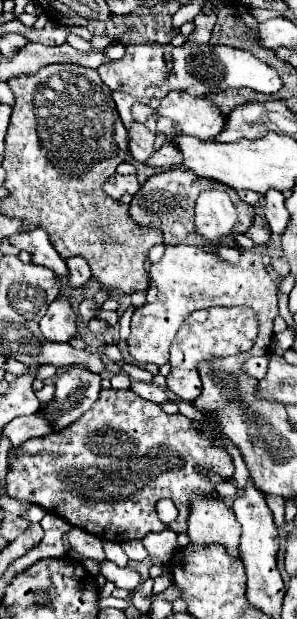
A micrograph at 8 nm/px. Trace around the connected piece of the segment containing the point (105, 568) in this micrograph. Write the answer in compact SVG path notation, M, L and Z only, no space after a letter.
M84 562L84 566L92 572L92 574L102 574L106 580L114 582L118 588L126 589L128 591L134 590L141 581L140 575L130 567L118 567L112 562L102 562L102 564L96 564L96 562Z

